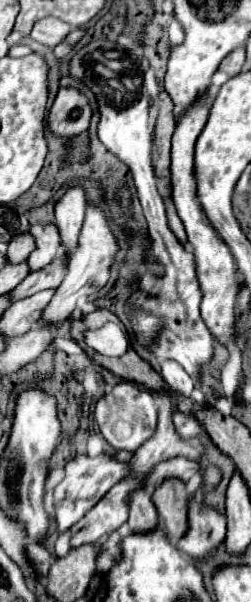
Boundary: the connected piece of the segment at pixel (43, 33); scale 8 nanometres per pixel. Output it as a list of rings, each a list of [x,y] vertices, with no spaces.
[[[40,20],[32,32],[30,38],[48,46],[48,48],[56,48],[58,44],[64,42],[64,38],[72,32],[72,26],[62,22],[62,20]]]

